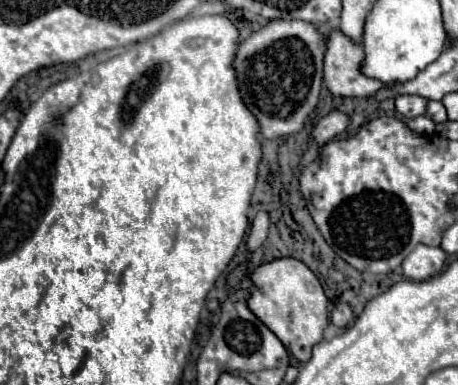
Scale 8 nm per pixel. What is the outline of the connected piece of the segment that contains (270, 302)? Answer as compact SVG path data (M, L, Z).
M276 259L256 267L252 281L250 311L284 343L294 361L306 363L312 355L312 347L322 341L328 325L328 299L318 277L298 259Z

